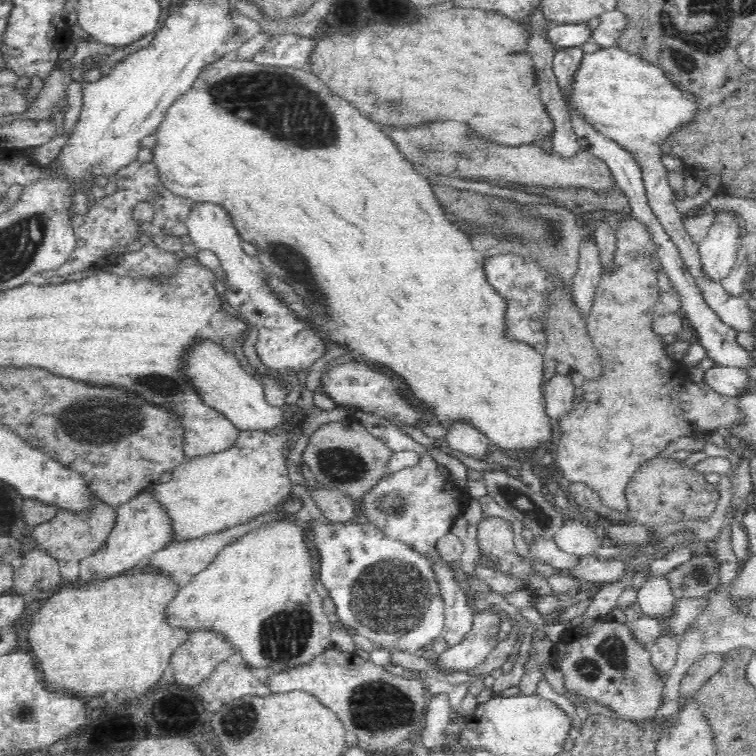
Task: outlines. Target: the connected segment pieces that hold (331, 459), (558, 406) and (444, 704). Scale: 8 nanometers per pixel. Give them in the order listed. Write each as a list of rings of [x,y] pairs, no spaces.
[[[351,416],[341,422],[330,422],[316,428],[304,448],[302,458],[319,486],[340,490],[341,494],[354,501],[368,492],[382,476],[387,476],[393,454],[382,440],[368,433],[360,421]]]
[[[556,374],[544,385],[545,407],[548,416],[556,422],[568,408],[572,408],[575,392],[571,374]]]
[[[446,692],[432,695],[425,709],[424,725],[420,731],[420,742],[428,749],[449,749],[451,741],[446,737],[446,729],[450,722],[451,707]]]

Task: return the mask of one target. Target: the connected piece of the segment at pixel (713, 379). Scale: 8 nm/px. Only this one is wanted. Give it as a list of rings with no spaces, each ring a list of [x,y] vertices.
[[[715,365],[705,372],[704,378],[716,392],[724,396],[741,397],[752,393],[752,381],[747,371],[740,367]]]

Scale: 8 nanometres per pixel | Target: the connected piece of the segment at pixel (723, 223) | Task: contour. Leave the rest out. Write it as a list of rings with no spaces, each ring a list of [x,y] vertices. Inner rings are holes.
[[[720,208],[720,210],[716,210],[716,211],[718,211],[718,213],[715,216],[714,224],[712,224],[712,227],[709,229],[708,234],[706,234],[706,236],[704,236],[704,238],[702,238],[702,240],[700,240],[700,242],[699,242],[699,255],[700,255],[702,264],[703,264],[703,271],[705,272],[705,275],[708,278],[713,278],[714,280],[721,281],[722,279],[726,278],[726,276],[728,276],[728,274],[730,274],[730,270],[732,270],[732,268],[734,268],[734,264],[737,259],[737,252],[739,249],[738,236],[740,236],[740,224],[738,224],[738,220],[736,220],[736,218],[734,218],[734,216],[732,216],[732,214],[728,214],[728,211],[735,211],[735,210],[729,210],[729,208]]]

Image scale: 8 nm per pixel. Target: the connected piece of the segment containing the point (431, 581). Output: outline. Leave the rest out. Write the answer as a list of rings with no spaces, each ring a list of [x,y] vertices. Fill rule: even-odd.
[[[310,522],[312,543],[319,553],[318,578],[336,605],[339,622],[352,633],[365,636],[380,648],[422,652],[440,637],[444,628],[444,600],[428,560],[396,540],[385,539],[372,524]]]

